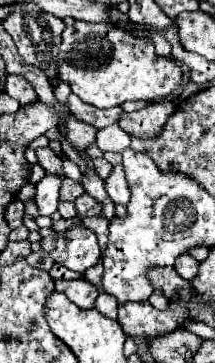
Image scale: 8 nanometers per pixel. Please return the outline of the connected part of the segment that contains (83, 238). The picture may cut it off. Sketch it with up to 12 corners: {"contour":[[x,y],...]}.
{"contour":[[74,226],[42,238],[54,262],[74,272],[100,256],[96,234]]}

